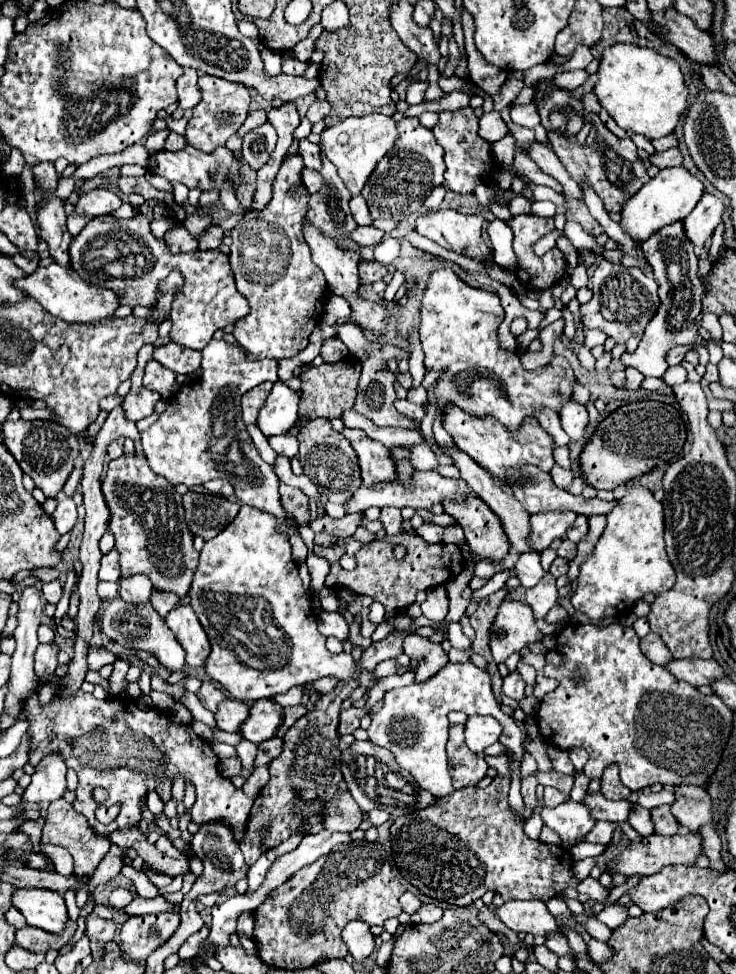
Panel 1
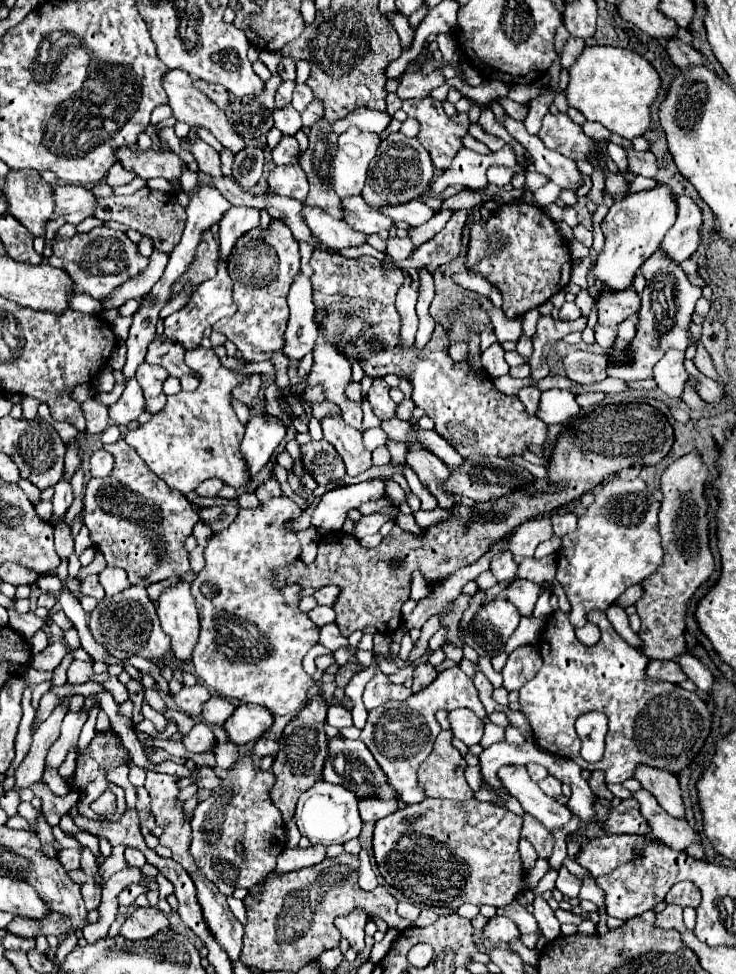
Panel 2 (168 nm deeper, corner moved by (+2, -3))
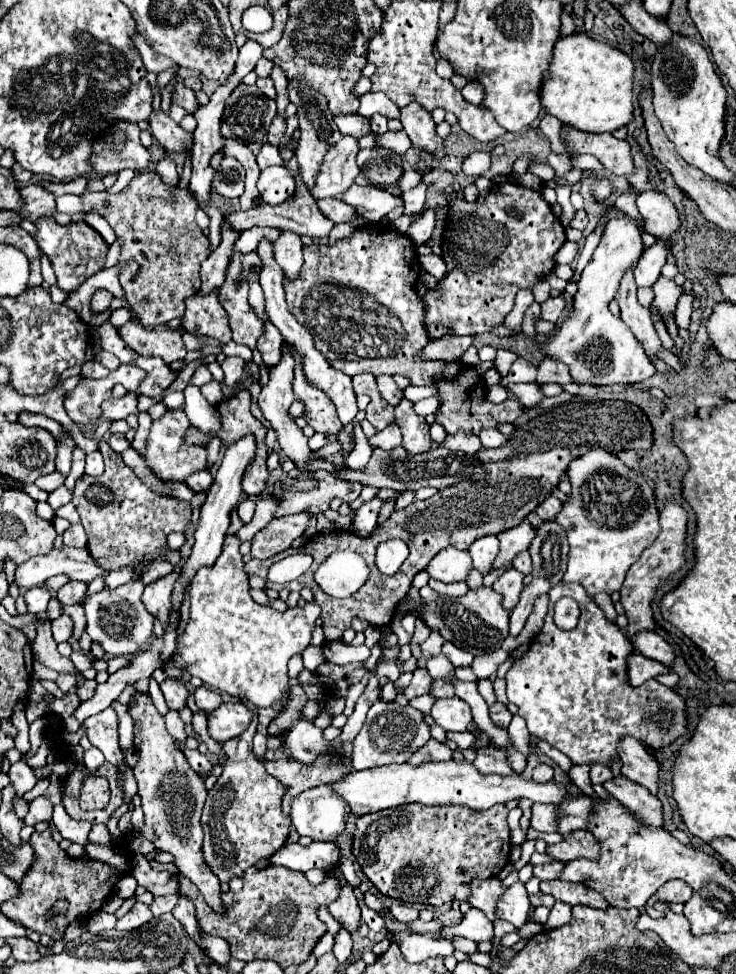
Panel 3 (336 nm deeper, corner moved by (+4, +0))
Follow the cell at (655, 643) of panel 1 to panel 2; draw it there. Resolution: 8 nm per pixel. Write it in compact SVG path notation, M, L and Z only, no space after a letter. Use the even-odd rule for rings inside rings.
M612 605L612 607L606 611L606 617L608 617L608 621L612 623L614 631L616 631L626 643L630 643L632 647L640 649L640 641L638 641L636 633L630 629L630 625L628 625L628 615L626 615L626 611L624 611L622 607Z

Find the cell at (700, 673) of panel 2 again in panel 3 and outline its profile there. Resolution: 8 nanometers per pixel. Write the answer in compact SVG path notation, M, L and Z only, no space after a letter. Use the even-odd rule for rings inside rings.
M656 632L638 634L632 644L638 646L640 654L644 654L646 658L658 660L658 662L662 662L662 664L666 664L666 666L672 666L672 664L674 664L676 654L674 654L672 646L670 646L662 636L658 636Z

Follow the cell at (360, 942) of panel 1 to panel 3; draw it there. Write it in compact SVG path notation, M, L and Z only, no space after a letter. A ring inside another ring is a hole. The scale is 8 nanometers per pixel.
M344 886L344 890L340 892L340 898L332 906L328 906L328 912L350 934L358 930L358 926L360 926L360 906L358 906L358 900L356 900L356 896L354 896L350 886Z

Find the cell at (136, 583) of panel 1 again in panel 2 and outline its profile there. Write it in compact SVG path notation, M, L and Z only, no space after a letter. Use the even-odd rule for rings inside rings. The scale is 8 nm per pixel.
M106 567L104 571L98 573L98 579L100 579L100 585L104 587L104 591L106 591L108 597L112 597L112 595L120 593L122 589L130 587L126 571L122 571L118 567Z

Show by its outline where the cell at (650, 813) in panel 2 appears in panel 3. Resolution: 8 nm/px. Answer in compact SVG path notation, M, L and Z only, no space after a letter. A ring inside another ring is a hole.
M616 776L610 782L604 782L604 788L614 796L622 806L626 806L640 822L648 828L664 828L664 816L662 816L662 802L658 798L652 798L646 788L640 784L634 784L632 780L624 776Z

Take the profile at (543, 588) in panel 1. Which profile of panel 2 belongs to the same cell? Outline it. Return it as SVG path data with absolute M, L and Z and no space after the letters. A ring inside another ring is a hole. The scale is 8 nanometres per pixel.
M514 579L506 589L506 599L520 611L520 615L530 615L534 611L538 595L540 585L526 579Z

